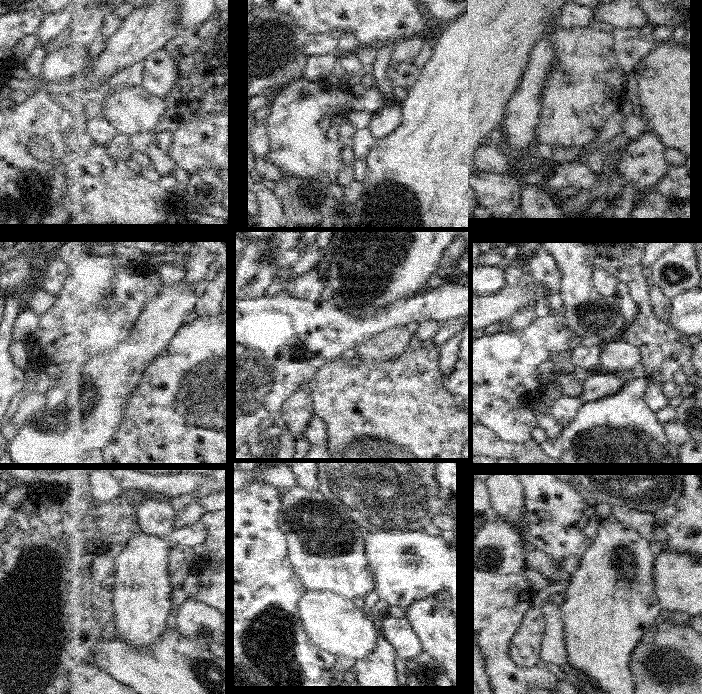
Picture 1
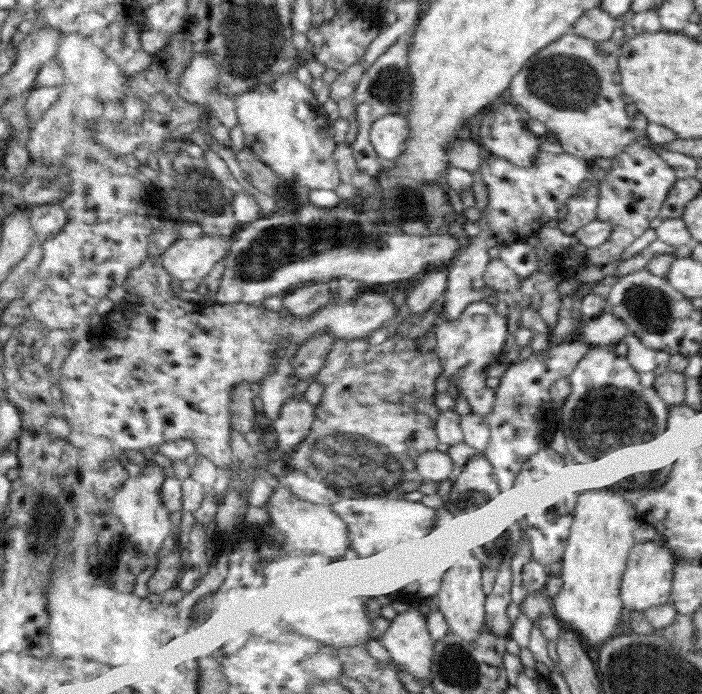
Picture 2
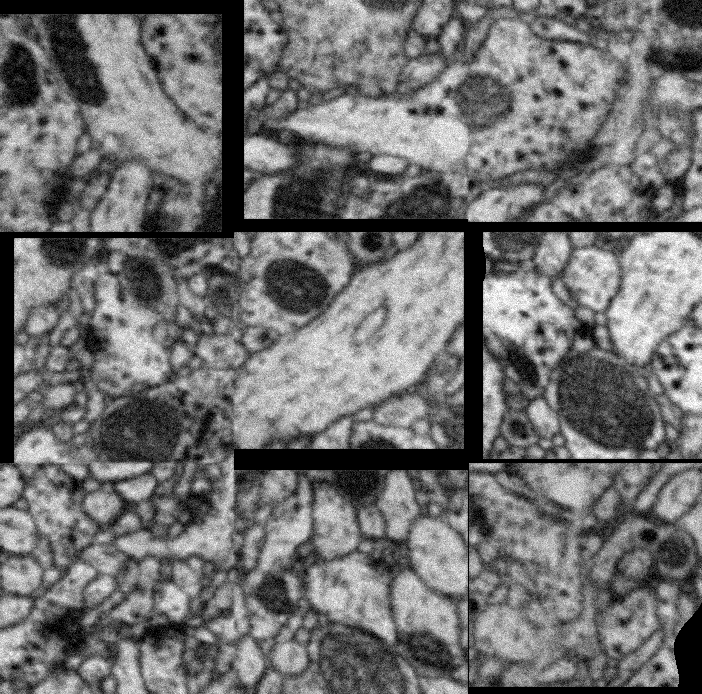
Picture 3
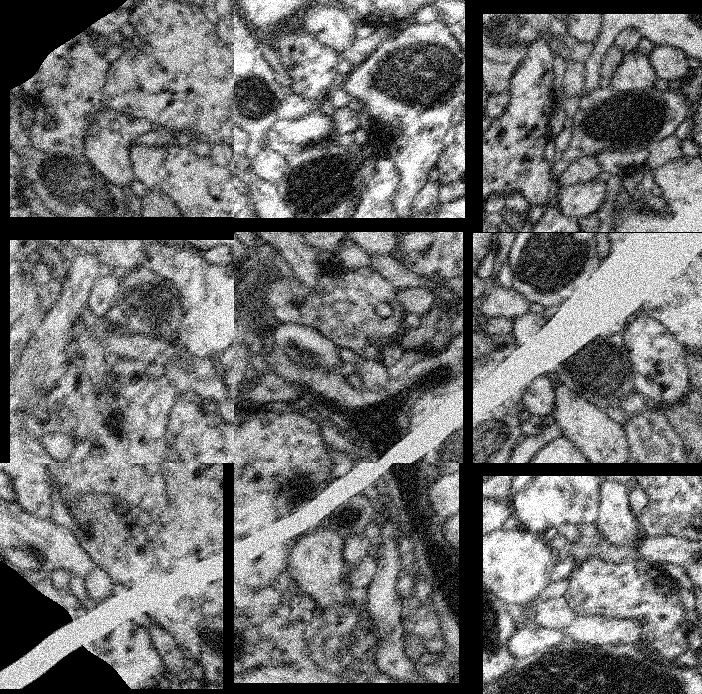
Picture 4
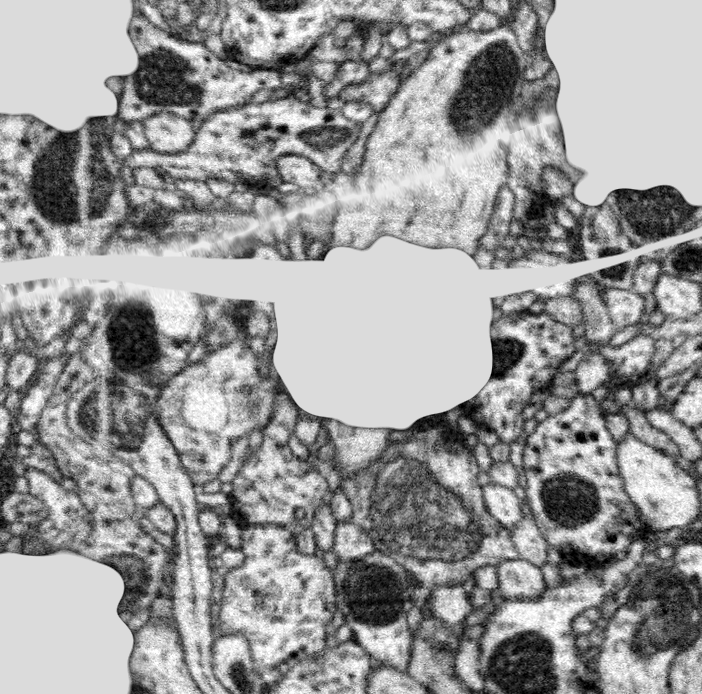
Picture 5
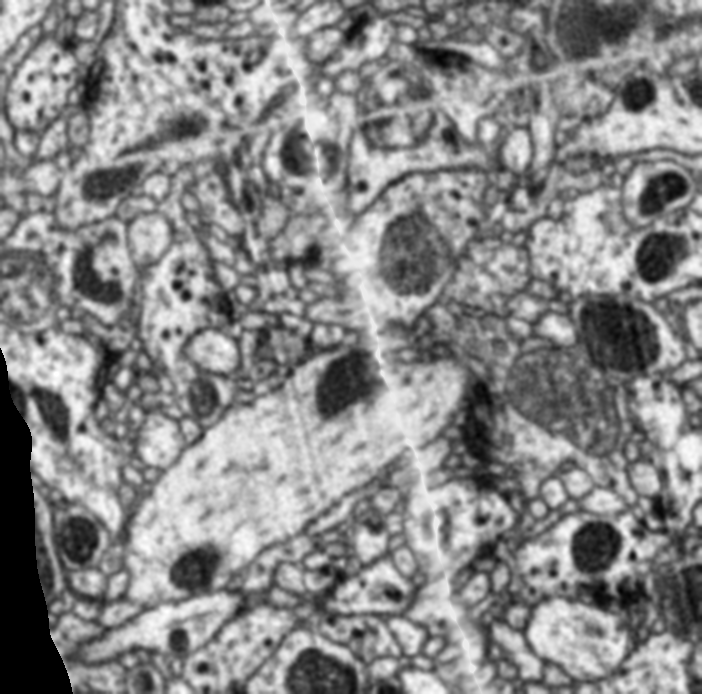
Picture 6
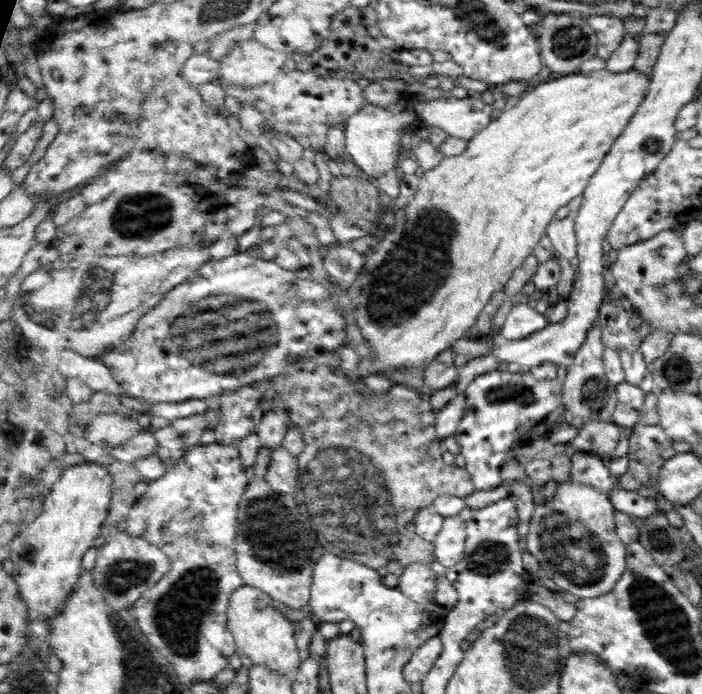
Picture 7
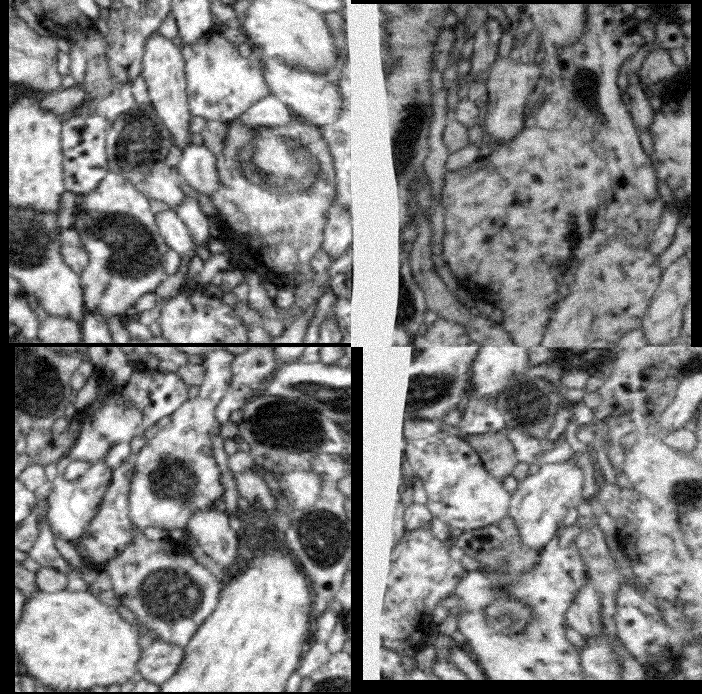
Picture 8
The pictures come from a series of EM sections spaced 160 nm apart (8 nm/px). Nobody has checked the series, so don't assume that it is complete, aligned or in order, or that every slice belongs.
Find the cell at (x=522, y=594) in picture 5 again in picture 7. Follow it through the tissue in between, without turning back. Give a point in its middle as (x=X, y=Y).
(x=418, y=582)

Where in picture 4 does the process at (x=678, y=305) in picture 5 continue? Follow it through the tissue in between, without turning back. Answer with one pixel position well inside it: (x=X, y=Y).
(x=636, y=72)

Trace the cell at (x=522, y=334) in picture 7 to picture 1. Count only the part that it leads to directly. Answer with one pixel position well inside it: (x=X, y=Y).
(x=481, y=280)

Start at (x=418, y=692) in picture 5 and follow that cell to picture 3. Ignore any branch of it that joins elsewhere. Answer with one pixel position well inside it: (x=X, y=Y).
(x=436, y=552)

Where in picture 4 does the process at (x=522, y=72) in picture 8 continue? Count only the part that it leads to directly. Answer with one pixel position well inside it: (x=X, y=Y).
(x=317, y=564)

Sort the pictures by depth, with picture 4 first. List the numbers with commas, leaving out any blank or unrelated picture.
4, 8, 2, 3, 1, 7, 6, 5

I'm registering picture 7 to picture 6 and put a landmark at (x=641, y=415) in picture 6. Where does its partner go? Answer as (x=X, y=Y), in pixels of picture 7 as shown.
(x=361, y=581)

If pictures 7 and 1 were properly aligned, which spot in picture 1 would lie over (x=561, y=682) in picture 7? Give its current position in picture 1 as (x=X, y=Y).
(x=671, y=596)

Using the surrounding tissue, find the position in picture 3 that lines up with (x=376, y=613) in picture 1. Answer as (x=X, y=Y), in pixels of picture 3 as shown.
(x=388, y=542)

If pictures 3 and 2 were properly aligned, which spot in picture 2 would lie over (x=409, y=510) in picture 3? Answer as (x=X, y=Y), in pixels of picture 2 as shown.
(x=399, y=657)

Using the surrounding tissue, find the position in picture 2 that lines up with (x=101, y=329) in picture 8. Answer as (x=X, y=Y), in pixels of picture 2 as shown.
(x=560, y=330)

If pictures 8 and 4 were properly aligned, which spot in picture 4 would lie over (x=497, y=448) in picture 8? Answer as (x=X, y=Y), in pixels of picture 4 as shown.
(x=176, y=251)

